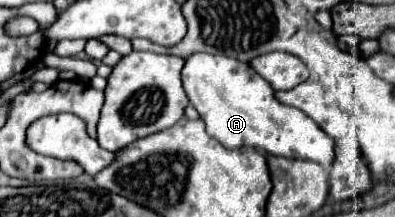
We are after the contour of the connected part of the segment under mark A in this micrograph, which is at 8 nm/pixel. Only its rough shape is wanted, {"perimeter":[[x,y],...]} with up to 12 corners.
{"perimeter":[[196,53],[182,83],[228,149],[332,165],[334,139],[248,63]]}

